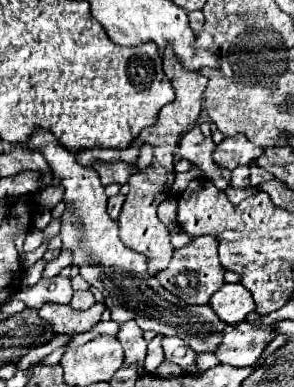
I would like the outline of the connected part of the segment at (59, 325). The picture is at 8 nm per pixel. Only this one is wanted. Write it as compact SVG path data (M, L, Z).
M45 302L39 310L41 318L53 326L57 334L79 334L91 330L105 310L103 302L95 302L89 310L73 310L71 306L61 306L53 302Z

